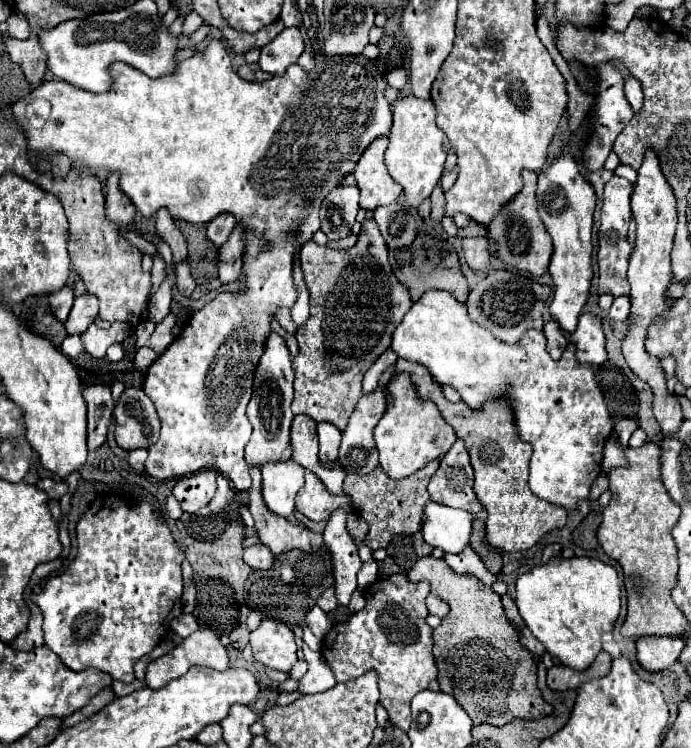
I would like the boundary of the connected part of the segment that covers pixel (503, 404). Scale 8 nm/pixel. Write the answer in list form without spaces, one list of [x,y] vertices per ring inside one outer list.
[[[397,359],[395,375],[409,373],[411,383],[421,401],[433,401],[443,419],[455,429],[457,437],[465,441],[465,447],[471,455],[471,465],[475,469],[475,495],[487,509],[487,541],[503,551],[525,551],[533,547],[545,533],[551,529],[563,527],[567,521],[567,511],[559,505],[551,505],[535,497],[529,489],[529,459],[531,445],[525,443],[515,429],[515,413],[507,395],[491,397],[479,409],[469,409],[467,403],[449,403],[443,397],[441,387],[431,379],[429,371],[407,359]]]

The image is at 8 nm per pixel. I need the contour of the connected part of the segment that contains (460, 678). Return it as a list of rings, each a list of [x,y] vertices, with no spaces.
[[[421,557],[415,567],[407,573],[407,577],[415,583],[427,581],[431,585],[431,593],[439,593],[443,601],[449,603],[449,613],[443,617],[441,625],[433,629],[433,655],[439,669],[439,685],[443,693],[449,693],[457,699],[457,703],[469,713],[475,725],[489,723],[489,725],[505,725],[513,719],[541,719],[551,713],[551,705],[547,705],[541,697],[537,687],[537,665],[533,655],[519,643],[517,631],[511,627],[503,613],[501,597],[487,585],[483,585],[473,575],[457,575],[447,567],[443,559]]]

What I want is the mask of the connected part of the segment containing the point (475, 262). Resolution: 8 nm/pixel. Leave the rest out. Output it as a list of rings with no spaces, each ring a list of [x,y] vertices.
[[[487,237],[463,239],[463,255],[465,255],[465,261],[469,263],[469,267],[475,273],[487,271],[491,257],[493,257],[491,251],[487,251]]]

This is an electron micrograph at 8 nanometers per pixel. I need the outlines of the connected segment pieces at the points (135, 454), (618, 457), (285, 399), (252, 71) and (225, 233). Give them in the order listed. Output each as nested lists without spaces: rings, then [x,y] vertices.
[[[137,449],[137,451],[129,451],[129,465],[137,471],[137,473],[145,473],[145,461],[149,457],[149,451],[147,449]]]
[[[607,441],[605,445],[605,451],[603,451],[603,465],[609,465],[609,467],[615,467],[615,465],[625,465],[625,455],[623,451],[615,445],[615,441]]]
[[[269,331],[267,343],[263,345],[263,355],[255,369],[253,395],[247,405],[247,417],[253,425],[253,435],[245,447],[245,461],[249,465],[263,465],[267,461],[287,461],[291,459],[289,449],[289,427],[291,427],[291,401],[293,401],[293,367],[291,355],[281,335]]]
[[[245,63],[245,65],[241,65],[239,67],[239,77],[245,77],[247,81],[265,81],[265,79],[269,79],[271,75],[267,75],[267,73],[263,73],[261,71],[261,67],[257,65],[257,63]]]
[[[221,213],[219,217],[215,217],[213,221],[207,223],[207,237],[219,247],[227,241],[233,227],[235,227],[235,217],[231,217],[229,213]]]

